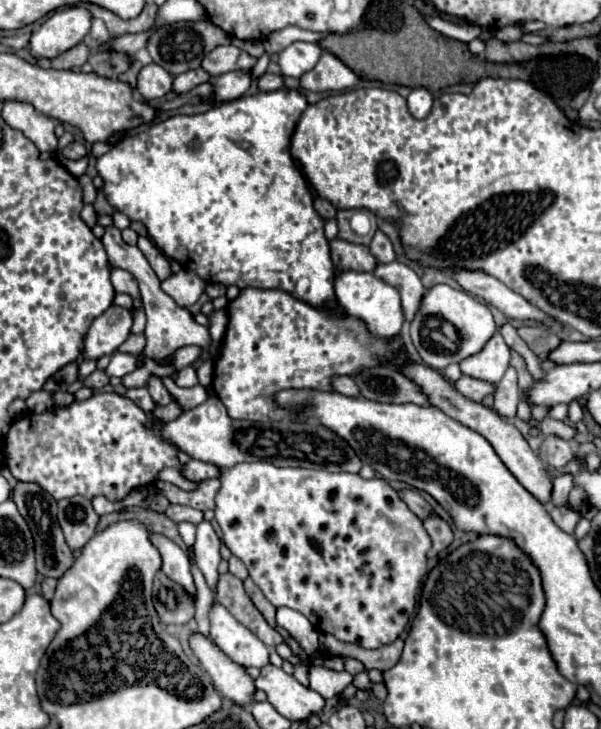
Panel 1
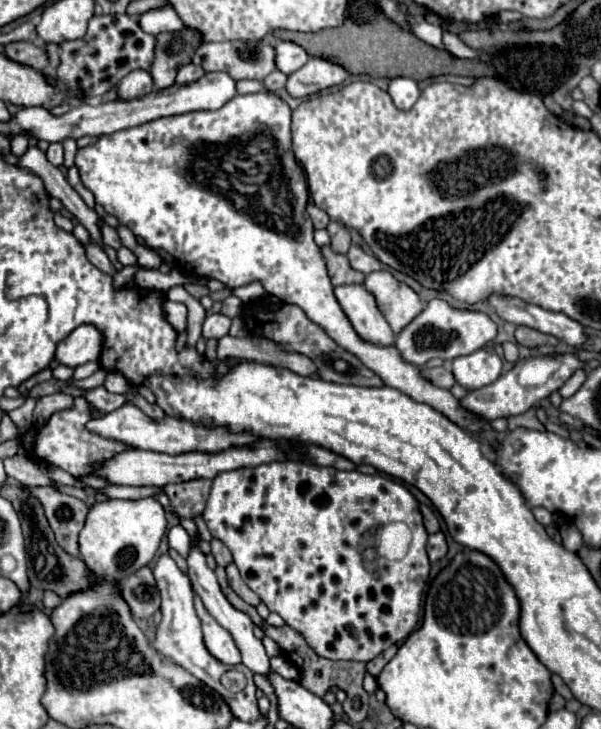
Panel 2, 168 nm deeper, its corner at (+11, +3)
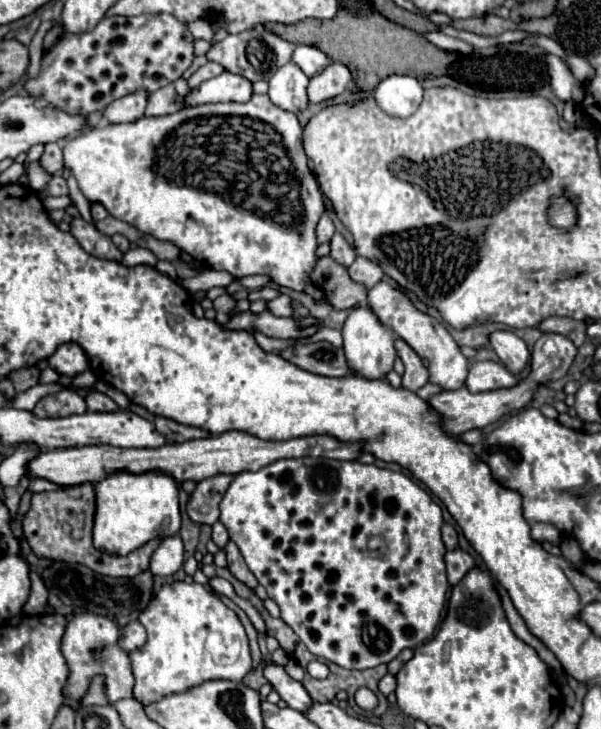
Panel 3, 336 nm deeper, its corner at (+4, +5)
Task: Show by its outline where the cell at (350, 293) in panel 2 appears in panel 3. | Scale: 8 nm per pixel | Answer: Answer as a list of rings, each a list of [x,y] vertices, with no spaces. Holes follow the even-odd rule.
[[[358,307],[348,313],[348,319],[342,327],[342,337],[344,337],[346,361],[348,365],[352,365],[352,369],[356,369],[356,375],[364,379],[386,379],[396,359],[394,331],[382,325],[370,307]]]

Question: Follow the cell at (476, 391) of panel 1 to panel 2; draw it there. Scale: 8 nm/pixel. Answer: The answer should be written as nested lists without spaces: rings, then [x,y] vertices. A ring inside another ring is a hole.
[[[435,367],[435,369],[421,369],[421,373],[433,383],[433,385],[437,385],[437,387],[441,387],[441,389],[451,389],[453,385],[455,385],[455,377],[453,377],[453,373],[451,373],[451,369],[449,367]]]

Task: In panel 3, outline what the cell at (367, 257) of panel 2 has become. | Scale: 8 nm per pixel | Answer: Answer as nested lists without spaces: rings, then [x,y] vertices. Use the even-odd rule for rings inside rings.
[[[356,257],[356,261],[348,267],[348,275],[352,277],[352,281],[362,283],[366,289],[372,289],[372,285],[376,285],[384,277],[382,267],[364,257]]]

